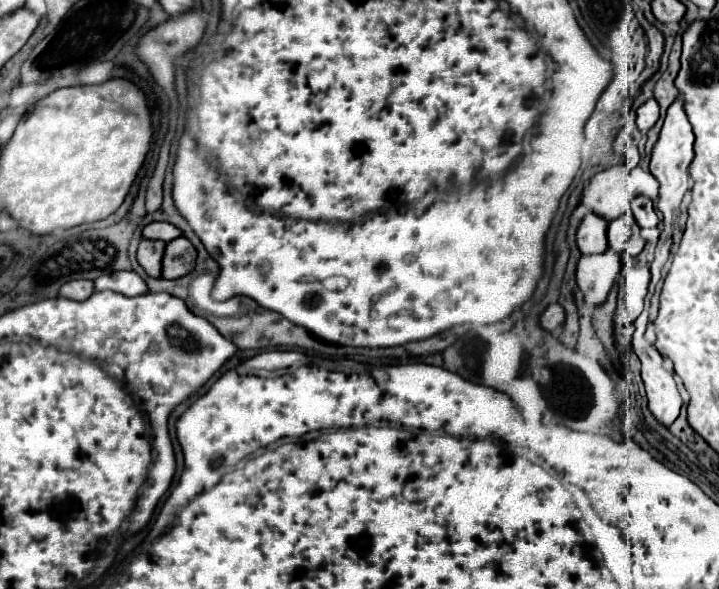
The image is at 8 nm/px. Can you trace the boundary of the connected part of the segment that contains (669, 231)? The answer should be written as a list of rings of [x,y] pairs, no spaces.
[[[677,99],[665,117],[663,129],[659,133],[657,143],[653,145],[651,151],[651,163],[649,163],[649,171],[657,177],[659,181],[659,201],[657,201],[657,211],[663,215],[663,233],[661,233],[661,241],[663,239],[671,239],[675,233],[675,221],[679,221],[679,209],[681,209],[681,199],[683,195],[689,191],[689,163],[693,161],[693,133],[691,133],[691,123],[687,121],[687,115],[683,111],[683,101]]]

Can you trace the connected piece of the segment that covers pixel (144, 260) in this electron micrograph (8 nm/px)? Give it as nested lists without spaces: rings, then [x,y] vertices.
[[[143,239],[137,251],[137,261],[151,277],[161,277],[161,259],[165,251],[165,241],[149,241]]]

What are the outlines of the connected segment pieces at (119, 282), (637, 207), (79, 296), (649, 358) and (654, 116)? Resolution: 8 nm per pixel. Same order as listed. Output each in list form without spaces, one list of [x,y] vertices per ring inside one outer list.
[[[117,271],[95,279],[95,291],[115,291],[121,295],[135,297],[135,295],[147,293],[149,289],[135,271]]]
[[[645,195],[633,197],[631,209],[633,209],[633,215],[635,215],[639,227],[657,227],[659,225],[655,205],[653,205],[653,201],[649,197],[645,197]]]
[[[85,279],[69,281],[59,291],[61,297],[73,299],[73,301],[85,301],[85,299],[91,297],[91,293],[93,293],[93,281],[85,281]]]
[[[637,331],[637,335],[633,335],[633,347],[635,347],[635,353],[639,355],[641,359],[641,377],[643,377],[643,383],[645,383],[645,391],[647,391],[647,399],[649,399],[649,409],[651,413],[663,423],[663,425],[671,425],[677,415],[679,415],[679,409],[681,409],[681,395],[677,391],[677,385],[675,385],[675,379],[673,379],[673,373],[669,373],[665,367],[663,367],[663,355],[655,349],[655,345],[651,343],[645,343],[645,335],[639,335],[641,331]]]
[[[651,97],[637,109],[637,127],[641,129],[641,133],[645,133],[655,125],[657,119],[659,119],[659,103]]]

